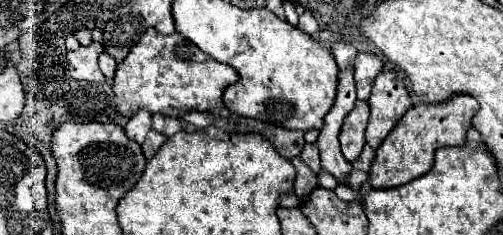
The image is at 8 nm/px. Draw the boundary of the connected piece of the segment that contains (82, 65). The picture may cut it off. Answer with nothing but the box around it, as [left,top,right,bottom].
[67,41,105,81]

